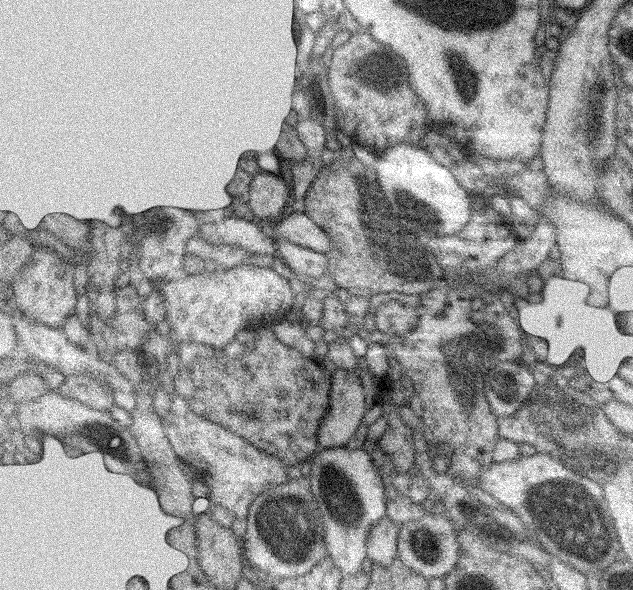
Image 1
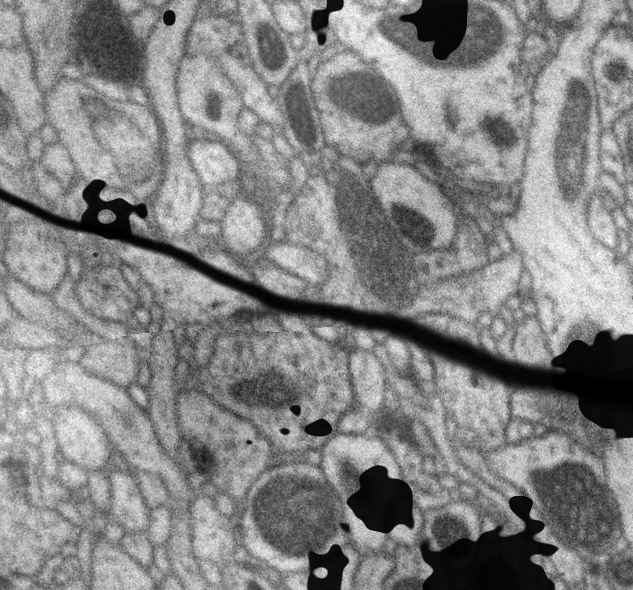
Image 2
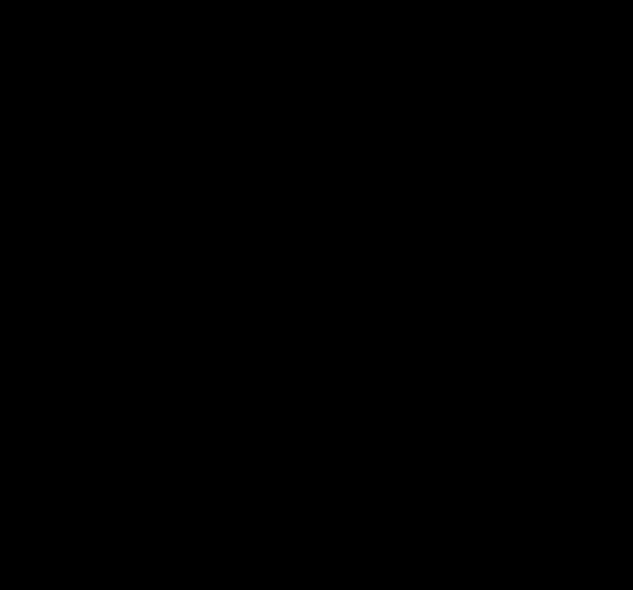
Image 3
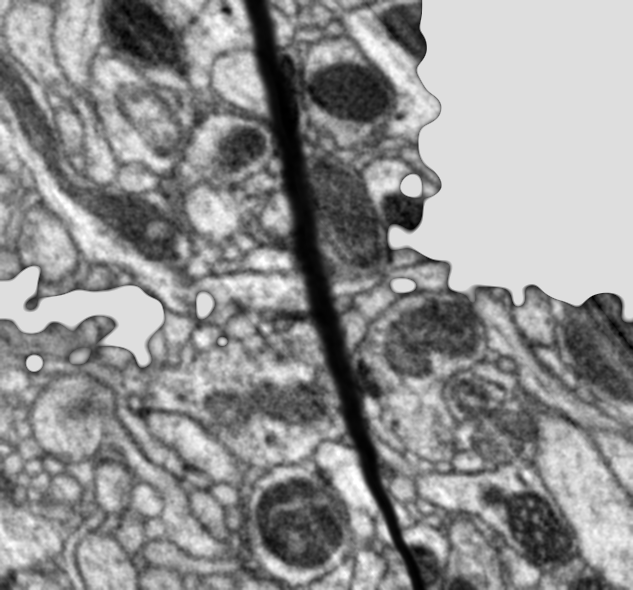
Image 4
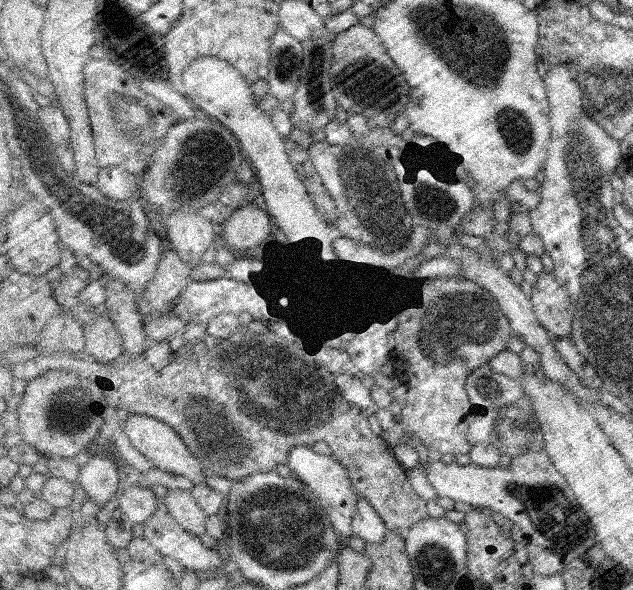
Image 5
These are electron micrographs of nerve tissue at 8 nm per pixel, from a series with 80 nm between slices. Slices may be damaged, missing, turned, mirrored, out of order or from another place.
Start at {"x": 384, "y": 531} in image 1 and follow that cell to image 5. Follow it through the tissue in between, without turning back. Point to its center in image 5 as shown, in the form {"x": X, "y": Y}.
{"x": 368, "y": 524}

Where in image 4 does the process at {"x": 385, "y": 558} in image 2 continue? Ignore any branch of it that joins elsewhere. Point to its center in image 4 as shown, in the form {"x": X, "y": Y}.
{"x": 370, "y": 568}

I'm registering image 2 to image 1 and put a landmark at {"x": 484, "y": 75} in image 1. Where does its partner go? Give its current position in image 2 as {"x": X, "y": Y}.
{"x": 469, "y": 103}

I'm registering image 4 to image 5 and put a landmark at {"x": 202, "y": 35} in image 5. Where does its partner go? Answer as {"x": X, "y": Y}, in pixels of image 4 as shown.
{"x": 228, "y": 27}

